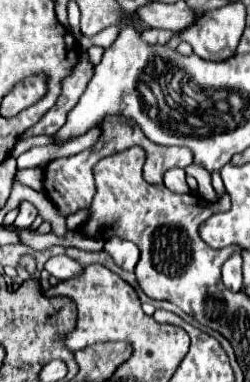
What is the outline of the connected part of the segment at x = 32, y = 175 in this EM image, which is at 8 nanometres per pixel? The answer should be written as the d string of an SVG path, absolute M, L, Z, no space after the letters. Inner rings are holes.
M18 169L16 181L36 191L42 191L42 169Z

